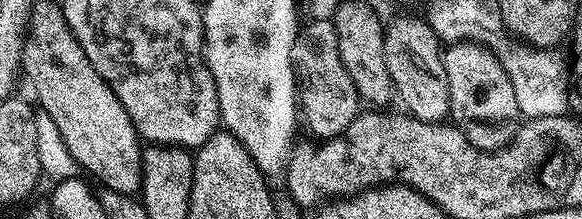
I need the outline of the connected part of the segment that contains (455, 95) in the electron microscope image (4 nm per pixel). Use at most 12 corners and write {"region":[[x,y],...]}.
{"region":[[478,42],[444,51],[449,118],[500,150],[522,117],[503,65]]}

